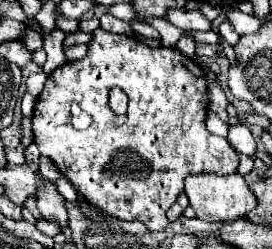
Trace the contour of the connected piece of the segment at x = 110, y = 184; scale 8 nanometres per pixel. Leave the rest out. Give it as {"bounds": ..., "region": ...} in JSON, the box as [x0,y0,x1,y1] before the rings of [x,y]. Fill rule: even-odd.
{"bounds":[32,28,238,232],"region":[[[96,28],[92,32],[92,40],[88,42],[88,54],[84,60],[78,62],[66,62],[64,66],[60,66],[58,70],[52,72],[52,76],[48,76],[46,86],[42,90],[42,94],[36,100],[36,108],[34,108],[34,116],[32,116],[32,130],[34,130],[34,142],[40,148],[42,156],[48,156],[56,168],[60,170],[62,176],[66,176],[76,188],[78,192],[90,200],[92,204],[96,204],[100,210],[104,210],[110,216],[118,216],[120,220],[138,220],[142,224],[148,226],[150,232],[158,232],[164,230],[168,226],[166,220],[166,210],[176,202],[176,198],[184,192],[184,178],[188,174],[200,174],[200,172],[214,172],[220,176],[232,174],[236,172],[238,166],[238,154],[234,152],[234,148],[230,146],[230,142],[226,138],[218,138],[214,134],[210,134],[206,130],[206,116],[208,116],[208,86],[206,86],[206,74],[202,74],[202,68],[188,56],[184,56],[180,50],[176,48],[150,48],[144,42],[126,36],[126,34],[112,34],[106,32],[102,28]],[[118,86],[126,92],[128,96],[128,112],[124,116],[118,116],[112,112],[112,108],[108,106],[108,92]]]}

